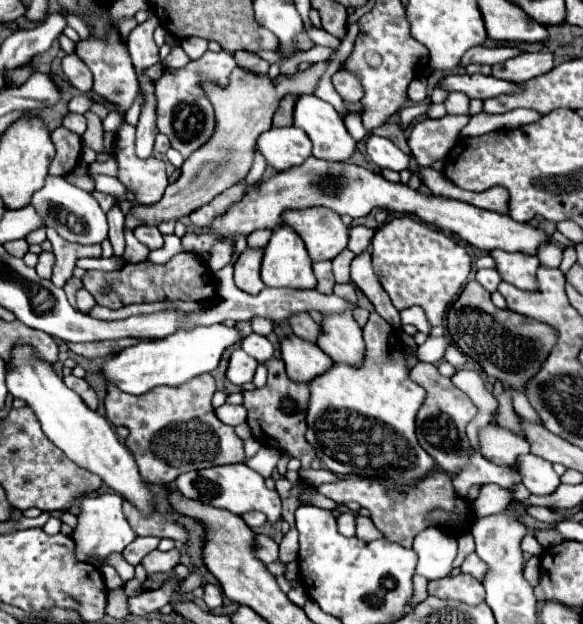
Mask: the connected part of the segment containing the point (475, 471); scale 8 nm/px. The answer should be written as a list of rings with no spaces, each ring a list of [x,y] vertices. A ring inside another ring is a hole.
[[[473,451],[471,455],[471,463],[467,467],[463,467],[463,471],[459,471],[455,475],[455,479],[452,480],[452,484],[455,492],[461,496],[464,496],[464,492],[470,489],[473,485],[485,485],[485,484],[495,484],[505,487],[511,491],[511,487],[515,483],[519,483],[521,477],[515,469],[503,469],[503,467],[497,467],[493,465],[491,461],[483,459],[481,453]]]

